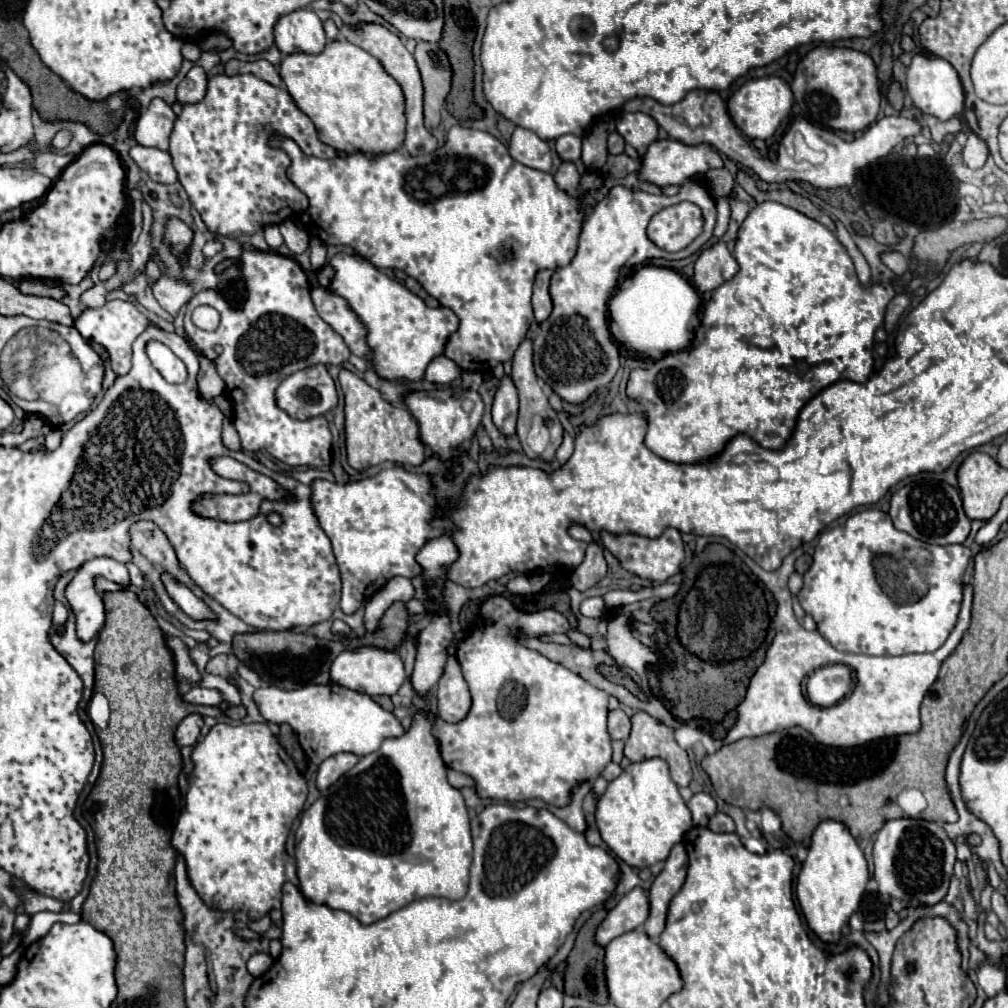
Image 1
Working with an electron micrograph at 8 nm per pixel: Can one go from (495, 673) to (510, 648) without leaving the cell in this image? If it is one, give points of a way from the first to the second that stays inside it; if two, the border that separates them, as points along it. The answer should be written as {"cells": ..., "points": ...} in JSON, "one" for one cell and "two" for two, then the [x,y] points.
{"cells":"one","points":[[497,667]]}

